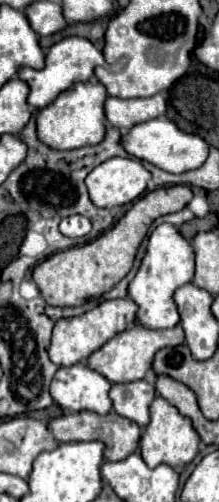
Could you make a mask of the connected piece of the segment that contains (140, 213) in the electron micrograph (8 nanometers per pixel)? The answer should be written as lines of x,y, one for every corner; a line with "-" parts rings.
170,186
170,188
158,188
154,192
144,194
118,222
114,228
98,236
94,242
88,242
84,246
68,248
62,252
52,254
44,262
40,262
32,278
38,284
38,290
42,298
50,306
82,306
92,298
100,298
108,290
112,290
132,268
136,252
146,238
152,222
160,216
180,212
188,202
192,200
192,190
188,186

